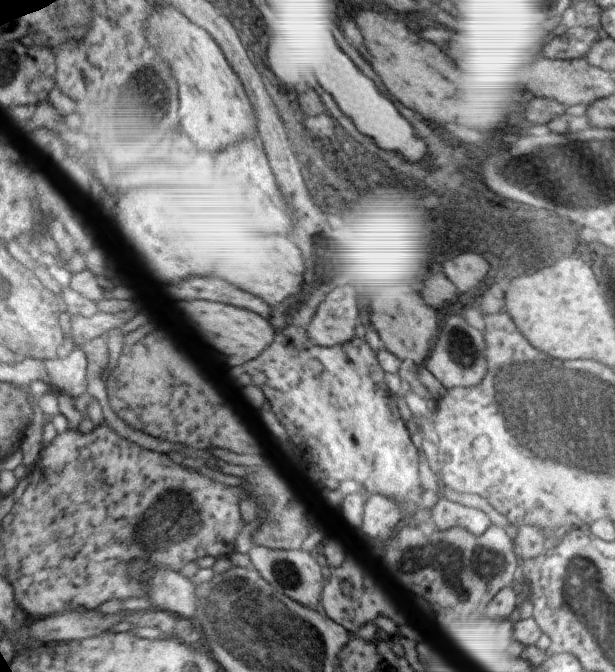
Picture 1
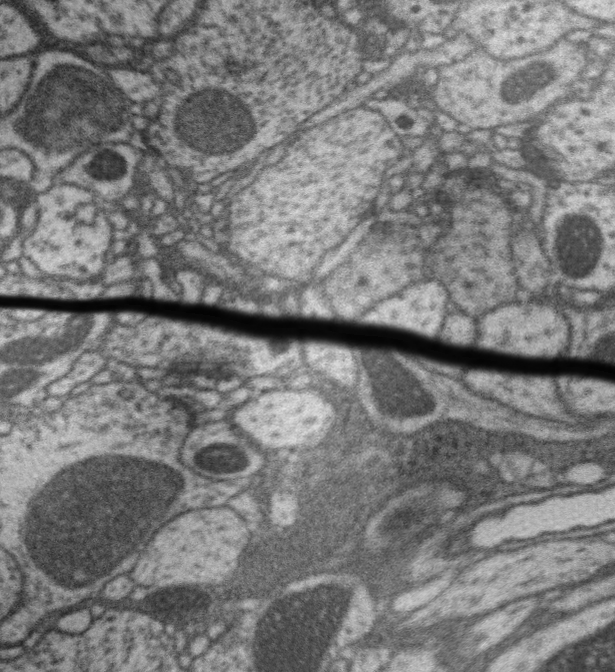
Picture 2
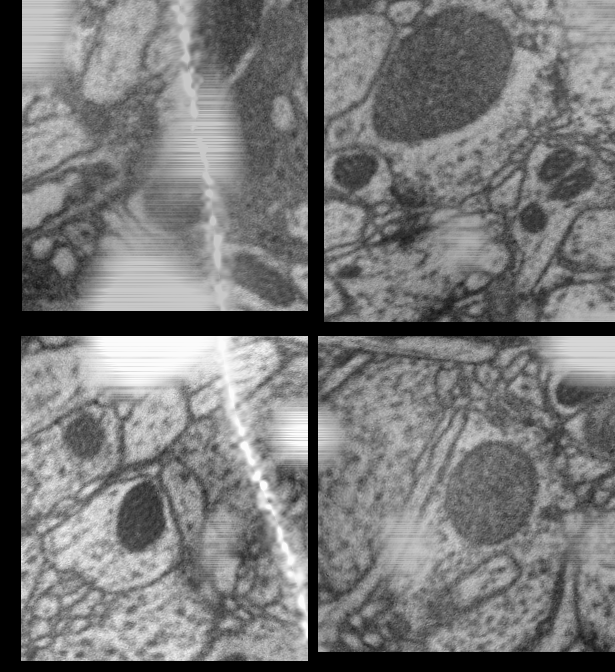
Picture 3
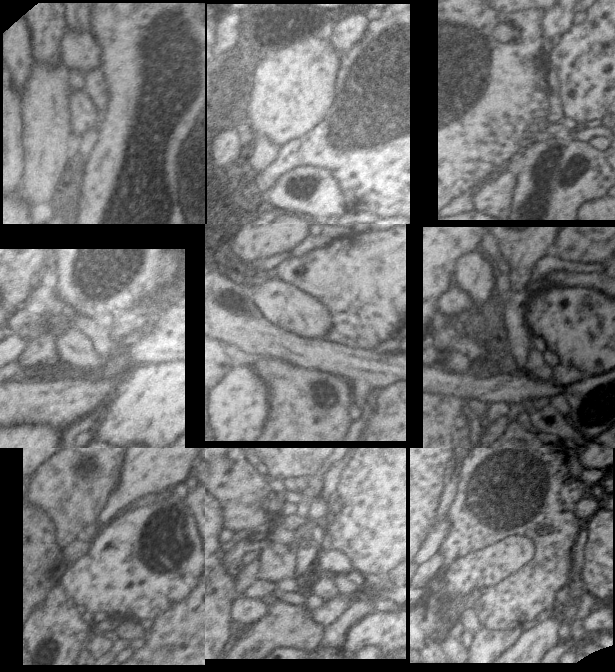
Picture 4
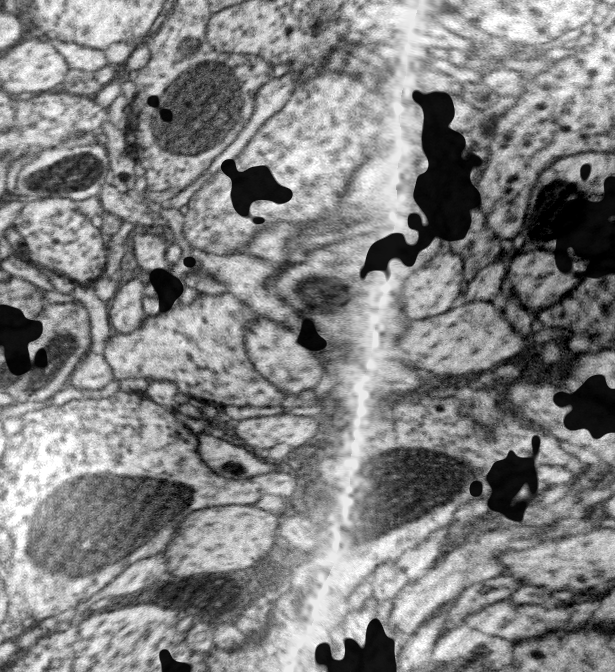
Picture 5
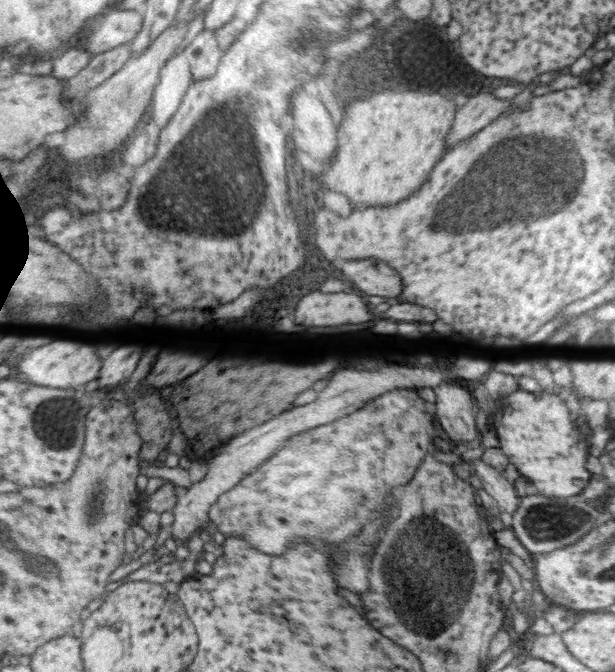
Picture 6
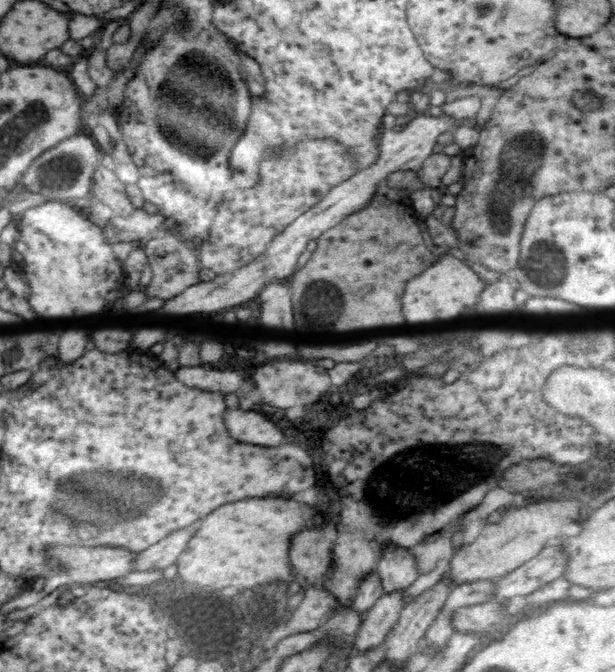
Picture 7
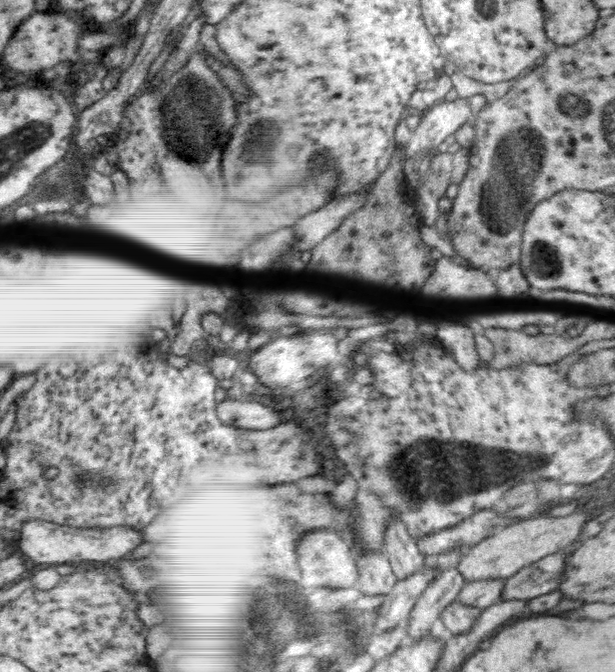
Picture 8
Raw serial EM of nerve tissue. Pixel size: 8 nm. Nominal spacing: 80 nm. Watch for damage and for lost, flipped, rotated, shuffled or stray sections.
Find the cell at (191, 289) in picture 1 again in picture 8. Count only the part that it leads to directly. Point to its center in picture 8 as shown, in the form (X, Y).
(508, 284)

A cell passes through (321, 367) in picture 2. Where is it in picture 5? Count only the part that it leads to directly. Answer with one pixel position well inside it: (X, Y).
(278, 354)

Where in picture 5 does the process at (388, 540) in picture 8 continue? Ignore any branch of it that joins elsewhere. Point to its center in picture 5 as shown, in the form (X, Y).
(390, 579)

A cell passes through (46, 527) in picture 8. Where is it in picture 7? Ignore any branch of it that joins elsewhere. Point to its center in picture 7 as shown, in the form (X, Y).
(83, 566)

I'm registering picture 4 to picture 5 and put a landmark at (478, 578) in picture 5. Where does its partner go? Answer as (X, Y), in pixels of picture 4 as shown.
(21, 196)

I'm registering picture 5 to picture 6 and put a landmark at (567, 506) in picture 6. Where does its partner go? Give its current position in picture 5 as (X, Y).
(45, 191)

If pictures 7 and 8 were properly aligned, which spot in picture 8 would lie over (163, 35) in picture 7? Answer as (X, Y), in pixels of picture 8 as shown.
(161, 53)

